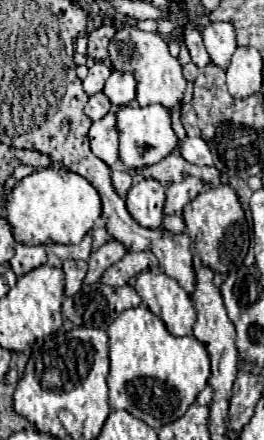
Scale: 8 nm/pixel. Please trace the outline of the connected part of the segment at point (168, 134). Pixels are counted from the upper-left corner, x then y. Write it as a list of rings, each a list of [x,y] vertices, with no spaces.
[[[152,104],[152,106],[124,106],[118,110],[118,132],[120,132],[120,160],[128,170],[136,170],[142,166],[150,166],[160,162],[166,154],[170,154],[178,138],[172,130],[172,118],[168,108],[162,104]]]

